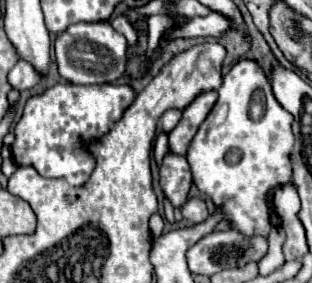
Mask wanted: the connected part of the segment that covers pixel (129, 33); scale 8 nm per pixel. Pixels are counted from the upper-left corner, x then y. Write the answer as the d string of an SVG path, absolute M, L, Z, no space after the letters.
M118 16L118 18L110 20L110 26L128 40L128 46L136 46L136 44L138 44L138 34L136 34L136 30L134 30L134 26L130 24L128 18Z

